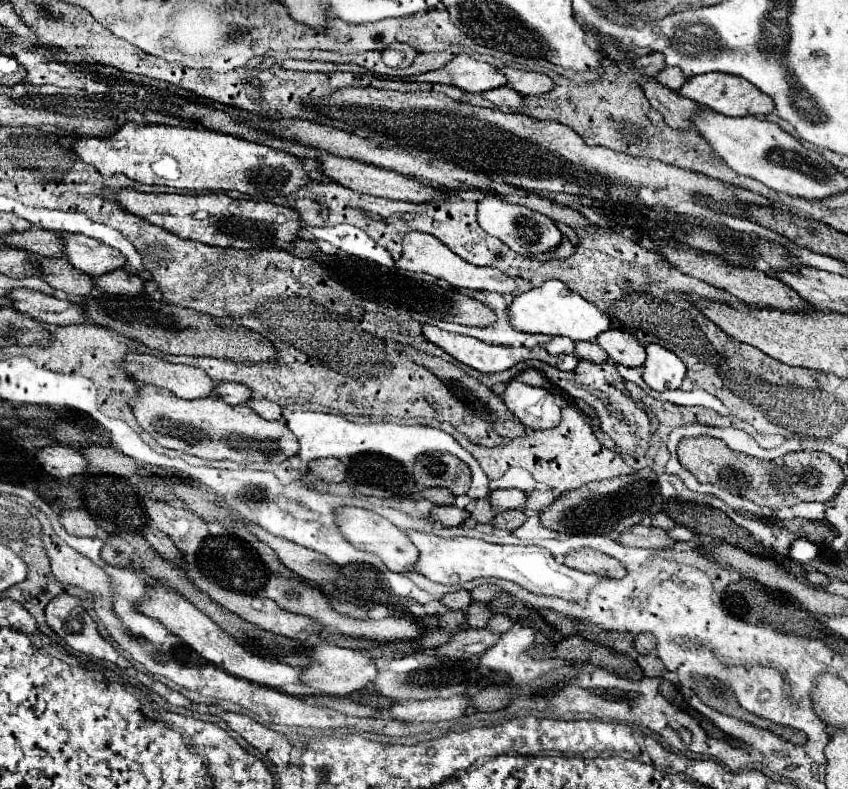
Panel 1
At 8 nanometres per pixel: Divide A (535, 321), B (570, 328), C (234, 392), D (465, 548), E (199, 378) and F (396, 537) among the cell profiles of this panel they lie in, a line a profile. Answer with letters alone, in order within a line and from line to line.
A B
C
D
E
F

